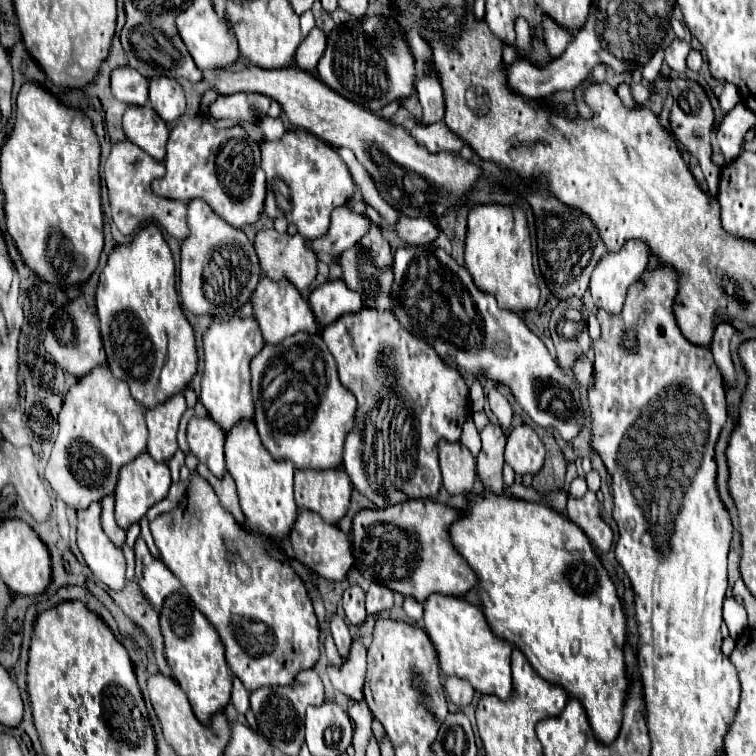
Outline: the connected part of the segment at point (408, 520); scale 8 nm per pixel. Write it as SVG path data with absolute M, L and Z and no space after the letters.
M427 498L425 500L407 500L401 504L387 506L383 510L379 510L379 508L359 510L353 518L353 530L351 530L355 568L369 582L381 584L403 596L411 596L419 602L425 602L431 594L447 594L447 596L465 594L469 588L475 586L475 572L455 552L451 538L449 538L449 526L457 520L455 518L457 514L459 514L459 510L443 506L439 502L431 502Z

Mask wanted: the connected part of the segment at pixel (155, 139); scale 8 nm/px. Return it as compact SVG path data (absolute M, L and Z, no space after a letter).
M151 106L127 108L123 116L123 130L127 138L143 148L155 160L165 158L165 144L169 140L169 128Z

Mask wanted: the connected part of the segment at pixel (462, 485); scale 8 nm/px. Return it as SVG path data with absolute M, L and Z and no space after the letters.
M441 440L439 448L439 466L443 474L443 486L449 494L471 492L475 480L475 458L461 442Z

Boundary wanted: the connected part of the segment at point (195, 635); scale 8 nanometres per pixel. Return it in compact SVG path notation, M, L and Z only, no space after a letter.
M185 592L171 594L161 608L161 634L165 638L165 656L171 668L171 676L187 694L195 716L205 724L215 712L221 712L231 698L233 674L225 664L223 644L217 630L195 608L193 600Z

